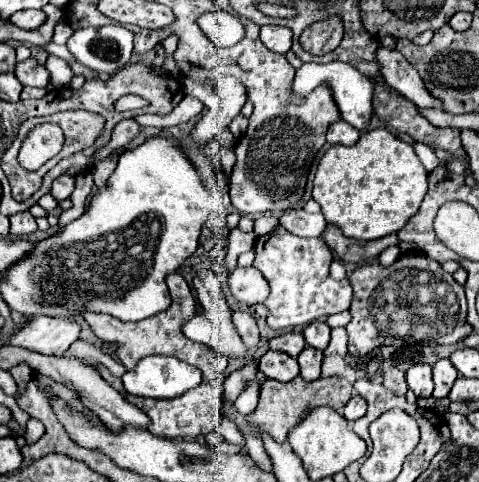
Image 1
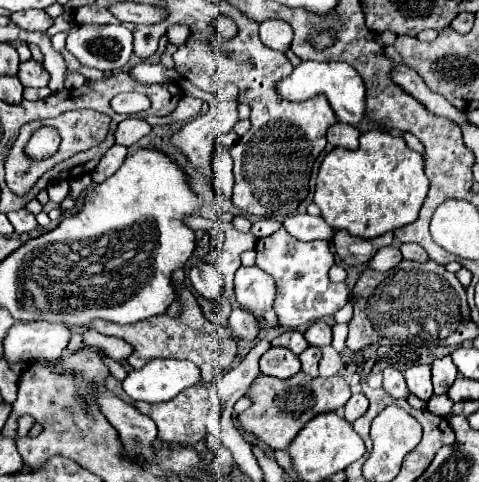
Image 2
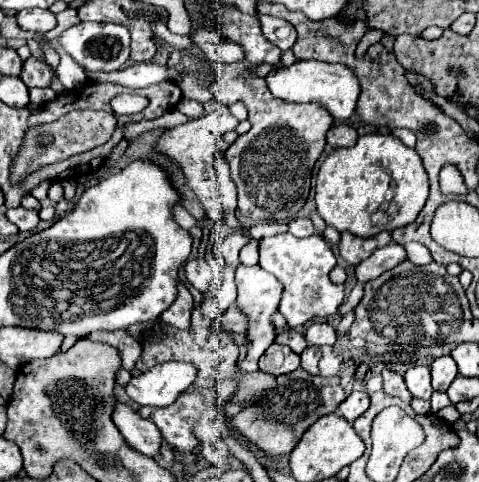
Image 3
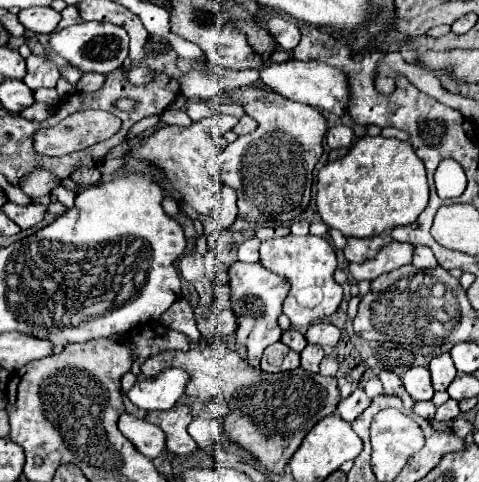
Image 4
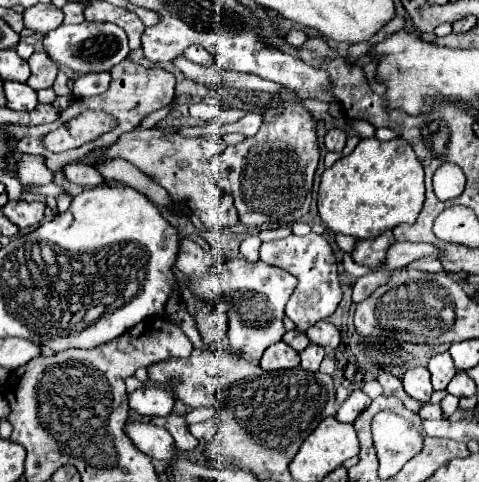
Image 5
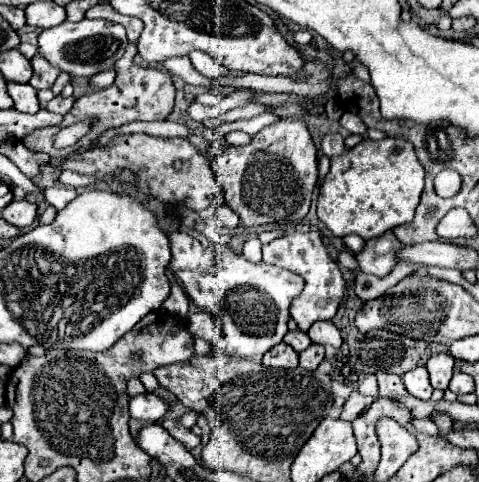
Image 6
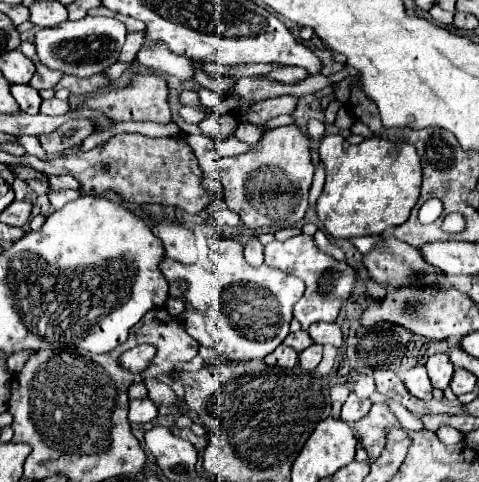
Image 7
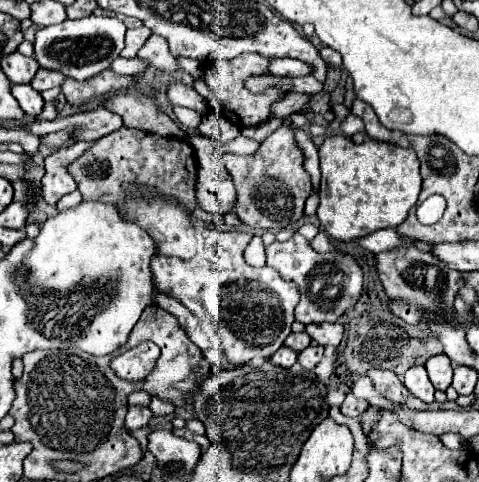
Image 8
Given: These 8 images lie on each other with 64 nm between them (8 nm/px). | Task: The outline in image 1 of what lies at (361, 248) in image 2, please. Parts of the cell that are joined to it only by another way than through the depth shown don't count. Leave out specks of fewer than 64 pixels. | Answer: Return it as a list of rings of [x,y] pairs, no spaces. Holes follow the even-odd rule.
[[[328,224],[324,236],[322,236],[328,244],[330,250],[336,252],[336,256],[342,260],[342,262],[352,262],[352,264],[372,264],[372,260],[376,260],[376,256],[398,242],[398,236],[396,234],[390,234],[390,236],[384,236],[380,240],[372,240],[372,242],[358,242],[358,240],[352,240],[352,238],[346,238],[336,226]]]

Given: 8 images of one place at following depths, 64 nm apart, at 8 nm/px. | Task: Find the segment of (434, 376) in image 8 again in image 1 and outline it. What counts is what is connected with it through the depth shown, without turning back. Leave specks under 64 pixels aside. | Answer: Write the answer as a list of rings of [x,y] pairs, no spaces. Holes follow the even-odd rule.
[[[448,358],[438,360],[432,370],[434,370],[434,394],[432,394],[432,396],[434,396],[434,398],[444,398],[444,396],[448,396],[454,380],[456,380],[456,376],[458,376],[458,370],[454,368],[454,364],[452,364]]]

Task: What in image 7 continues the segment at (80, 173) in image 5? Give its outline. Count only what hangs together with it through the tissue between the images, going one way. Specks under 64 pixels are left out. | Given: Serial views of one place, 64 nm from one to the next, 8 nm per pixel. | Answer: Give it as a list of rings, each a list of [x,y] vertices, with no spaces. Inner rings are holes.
[[[48,176],[46,178],[50,192],[62,192],[62,190],[78,190],[78,182],[72,176]]]

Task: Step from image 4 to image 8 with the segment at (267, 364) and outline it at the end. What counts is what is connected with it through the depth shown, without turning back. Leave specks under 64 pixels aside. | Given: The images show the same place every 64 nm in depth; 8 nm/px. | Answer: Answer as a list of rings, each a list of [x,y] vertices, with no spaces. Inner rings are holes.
[[[282,346],[278,352],[274,352],[268,360],[272,362],[272,364],[276,364],[276,366],[282,366],[282,368],[290,368],[294,362],[296,362],[296,358],[298,358],[298,354],[292,350],[292,348],[288,348],[288,346]]]

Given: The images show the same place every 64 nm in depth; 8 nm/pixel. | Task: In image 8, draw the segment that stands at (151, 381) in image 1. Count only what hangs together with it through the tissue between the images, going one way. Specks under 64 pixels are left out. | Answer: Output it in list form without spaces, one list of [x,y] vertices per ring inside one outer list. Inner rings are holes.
[[[130,406],[128,414],[126,414],[126,422],[124,422],[124,426],[126,426],[126,430],[128,430],[128,432],[134,432],[134,430],[138,430],[138,428],[146,426],[146,424],[148,424],[148,420],[150,420],[150,416],[152,416],[150,408]]]

